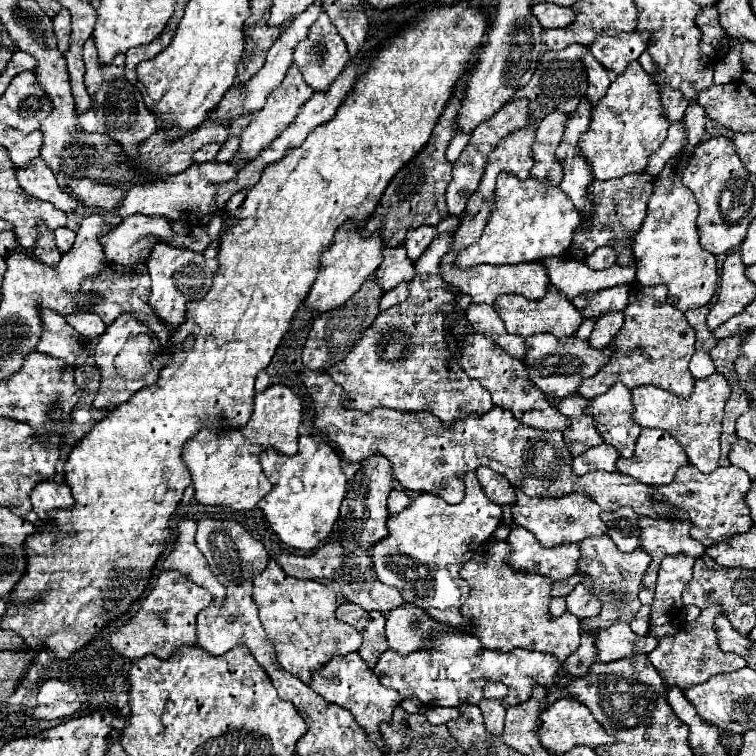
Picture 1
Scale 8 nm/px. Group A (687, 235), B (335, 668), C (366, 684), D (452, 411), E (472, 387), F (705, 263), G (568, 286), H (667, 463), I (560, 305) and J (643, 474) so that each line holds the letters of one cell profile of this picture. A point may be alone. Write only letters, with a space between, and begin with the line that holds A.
A F
B C
D E
G
H J
I

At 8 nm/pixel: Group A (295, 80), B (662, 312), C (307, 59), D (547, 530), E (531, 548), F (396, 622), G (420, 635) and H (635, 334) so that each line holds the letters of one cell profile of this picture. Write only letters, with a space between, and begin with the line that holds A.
A
B H
C
D
E
F G

